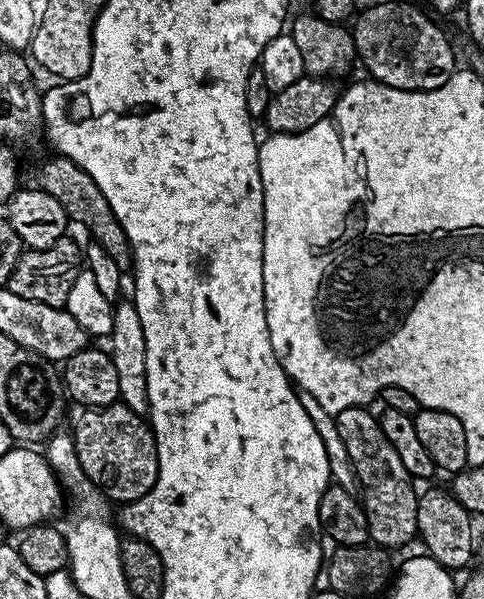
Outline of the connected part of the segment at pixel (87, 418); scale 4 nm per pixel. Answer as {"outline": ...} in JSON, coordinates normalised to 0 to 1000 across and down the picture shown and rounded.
{"outline":[[[252,669],[227,673],[223,679],[202,683],[171,683],[155,699],[155,720],[151,731],[159,763],[167,770],[167,783],[180,798],[223,835],[240,833],[246,843],[271,840],[295,826],[304,826],[316,816],[329,788],[329,758],[320,741],[320,723],[300,705],[298,694],[267,683]]]}

